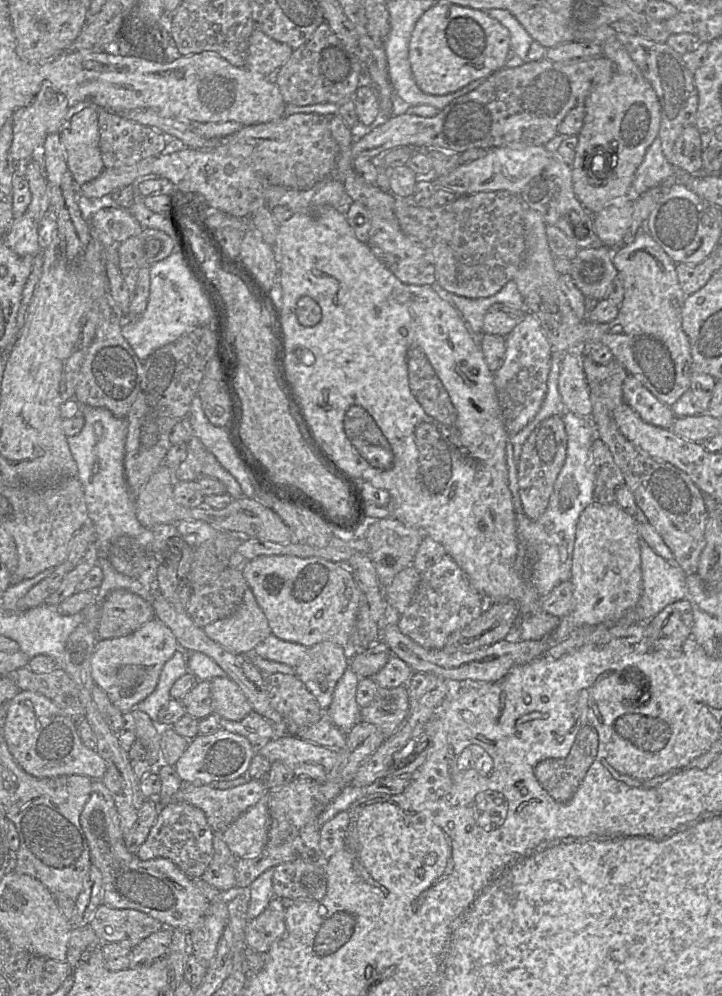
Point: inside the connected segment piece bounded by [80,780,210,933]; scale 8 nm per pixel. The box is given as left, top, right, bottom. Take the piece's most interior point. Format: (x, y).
(157, 887)

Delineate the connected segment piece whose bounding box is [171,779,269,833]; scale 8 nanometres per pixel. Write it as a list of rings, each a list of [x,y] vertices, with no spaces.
[[[249,779],[245,784],[220,790],[206,784],[184,784],[171,799],[171,802],[185,802],[201,809],[213,833],[223,833],[248,808],[267,797],[266,781]]]

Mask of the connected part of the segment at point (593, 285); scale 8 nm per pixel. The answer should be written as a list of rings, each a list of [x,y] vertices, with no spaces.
[[[605,245],[579,249],[571,260],[570,275],[585,297],[606,298],[618,274],[612,261],[613,250]]]

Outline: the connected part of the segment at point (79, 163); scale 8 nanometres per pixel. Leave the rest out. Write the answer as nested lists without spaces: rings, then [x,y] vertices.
[[[96,106],[86,107],[60,132],[67,165],[76,186],[95,179],[104,169],[99,145],[99,111]]]

